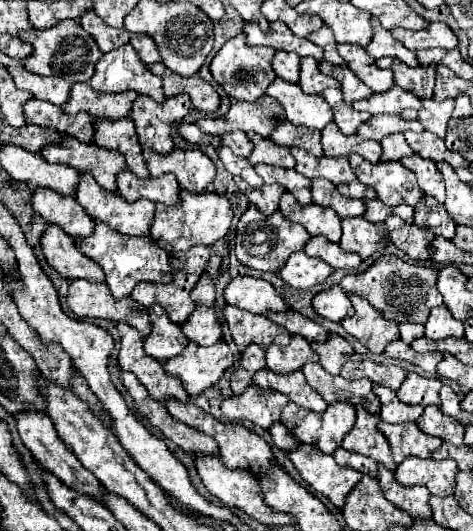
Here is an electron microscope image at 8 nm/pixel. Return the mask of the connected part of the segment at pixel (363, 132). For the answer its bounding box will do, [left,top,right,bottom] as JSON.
[356,115,420,141]

